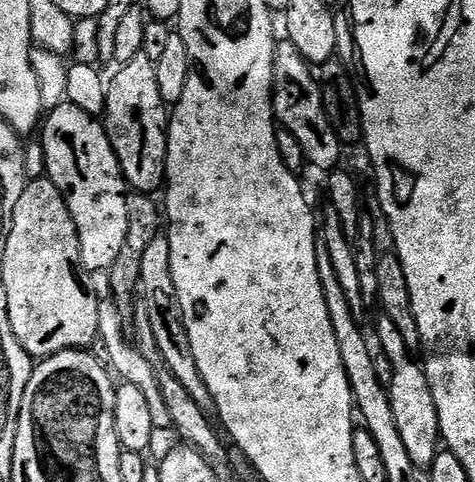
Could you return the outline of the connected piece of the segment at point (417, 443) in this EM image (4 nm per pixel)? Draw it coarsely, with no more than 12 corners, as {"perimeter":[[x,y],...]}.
{"perimeter":[[376,316],[403,447],[432,466],[442,439],[435,395],[397,324]]}

